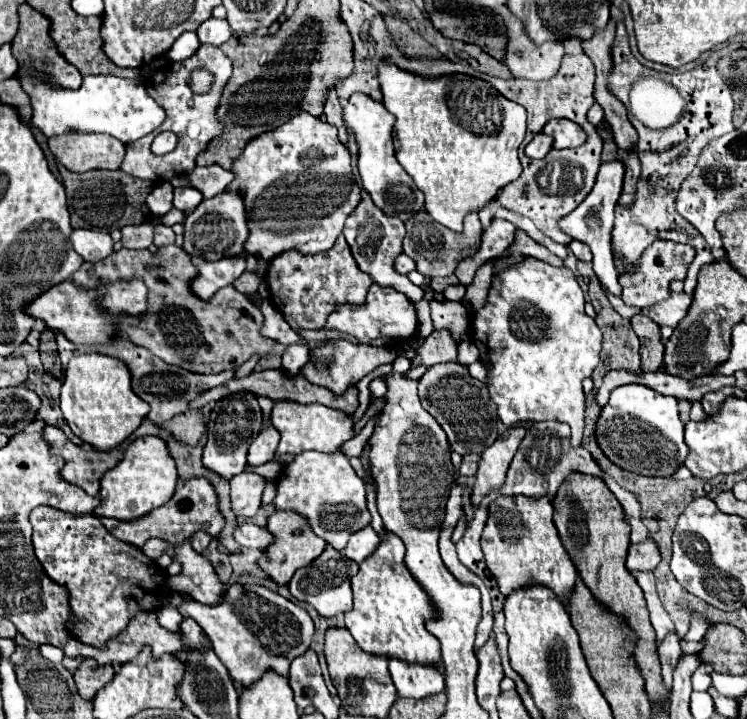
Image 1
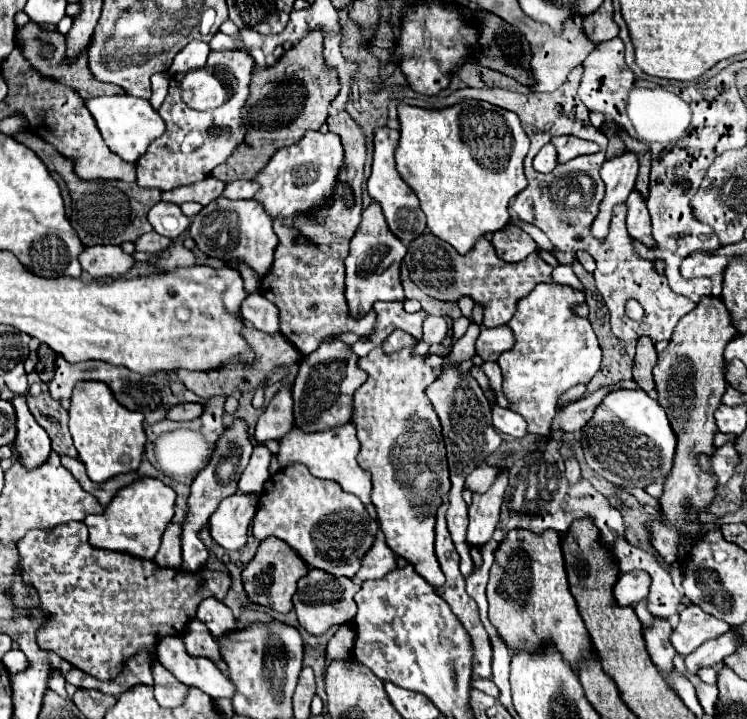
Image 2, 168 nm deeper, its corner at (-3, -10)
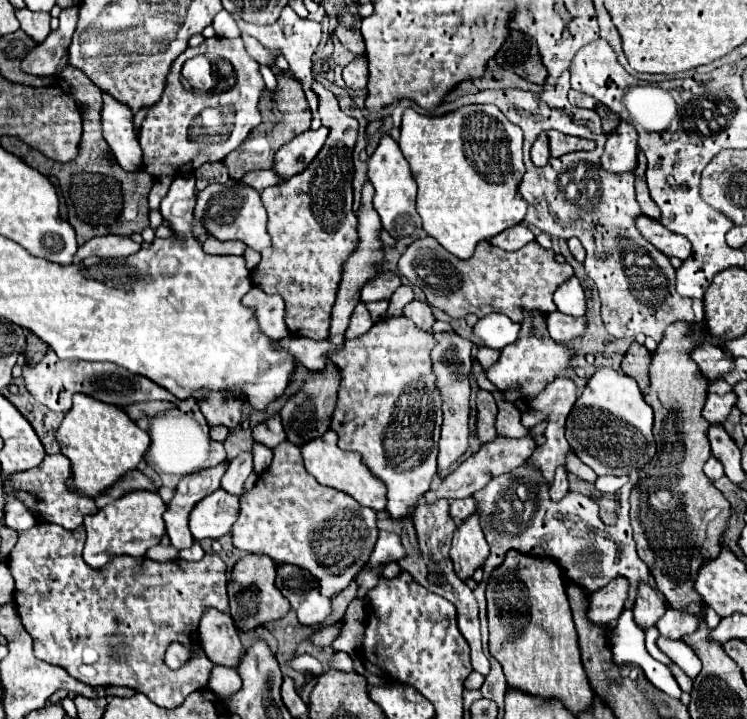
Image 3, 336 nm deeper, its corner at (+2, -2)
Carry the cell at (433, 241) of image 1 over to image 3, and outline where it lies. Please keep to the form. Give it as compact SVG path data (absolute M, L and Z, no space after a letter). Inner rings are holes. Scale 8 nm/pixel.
M434 237L416 239L400 257L398 273L412 285L418 285L432 307L446 311L450 317L464 317L466 313L486 317L496 311L516 323L522 321L522 309L556 311L552 295L574 275L568 263L558 263L554 251L544 249L536 241L512 253L492 247L488 241L480 241L470 259L458 259L438 245Z

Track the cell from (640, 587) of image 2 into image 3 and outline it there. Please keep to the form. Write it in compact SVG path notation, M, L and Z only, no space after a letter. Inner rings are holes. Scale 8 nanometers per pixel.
M624 577L612 579L606 587L598 589L596 593L590 595L588 617L594 619L594 623L598 623L598 625L612 627L624 609L624 603L628 599L628 589L630 589L628 579L624 579Z

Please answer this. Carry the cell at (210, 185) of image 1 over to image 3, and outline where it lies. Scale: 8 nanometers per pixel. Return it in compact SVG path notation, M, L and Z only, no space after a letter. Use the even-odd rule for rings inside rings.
M262 169L262 171L250 171L250 173L246 173L240 181L246 183L246 185L250 185L250 187L254 187L256 191L260 191L260 189L276 185L278 177L276 177L276 173L272 169Z

